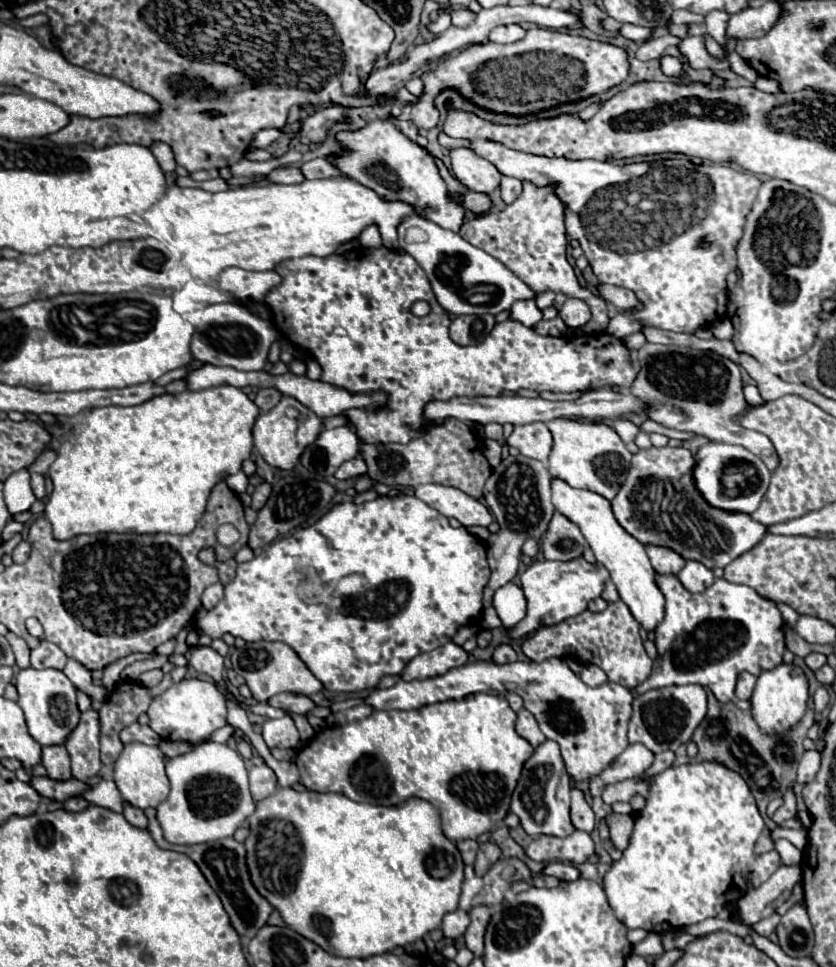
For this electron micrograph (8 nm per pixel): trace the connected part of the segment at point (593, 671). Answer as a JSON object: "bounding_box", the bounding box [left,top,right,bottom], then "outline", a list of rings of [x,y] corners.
{"bounding_box":[581,665,607,687],"outline":[[[587,665],[587,667],[583,667],[583,671],[581,671],[581,679],[583,679],[587,685],[591,685],[591,687],[599,687],[599,685],[603,685],[603,683],[607,681],[607,675],[605,675],[599,667]]]}

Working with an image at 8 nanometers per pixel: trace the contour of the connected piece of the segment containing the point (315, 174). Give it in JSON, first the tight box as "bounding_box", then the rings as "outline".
{"bounding_box":[301,159,339,179],"outline":[[[311,159],[301,165],[301,173],[305,179],[323,179],[339,175],[339,171],[327,159]]]}

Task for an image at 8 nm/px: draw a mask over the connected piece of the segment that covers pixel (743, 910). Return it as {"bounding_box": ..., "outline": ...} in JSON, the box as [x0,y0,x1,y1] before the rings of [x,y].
{"bounding_box":[739,865,801,925],"outline":[[[781,865],[763,885],[747,891],[739,901],[739,917],[743,925],[753,925],[775,913],[783,905],[793,887],[801,881],[801,865]]]}

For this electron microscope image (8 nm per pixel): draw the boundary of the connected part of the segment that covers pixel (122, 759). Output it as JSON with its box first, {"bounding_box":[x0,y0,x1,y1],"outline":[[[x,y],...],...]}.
{"bounding_box":[113,743,169,807],"outline":[[[127,743],[113,767],[113,781],[123,797],[123,801],[131,803],[133,807],[157,807],[169,795],[169,779],[165,775],[163,753],[157,745],[143,745],[143,743]]]}

